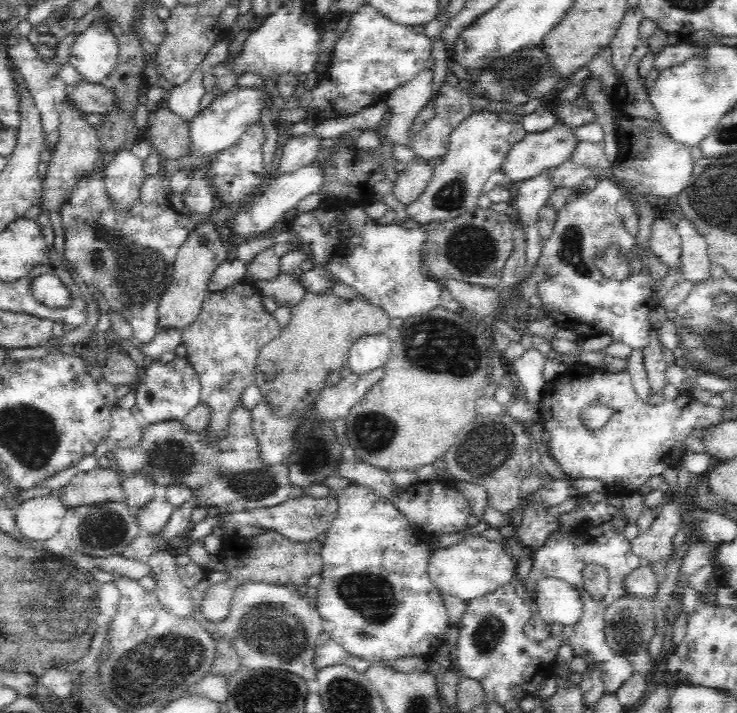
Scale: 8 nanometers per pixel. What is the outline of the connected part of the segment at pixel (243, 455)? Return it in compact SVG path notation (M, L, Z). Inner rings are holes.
M239 403L238 404L238 408L236 408L236 411L234 412L234 416L232 416L232 428L230 428L230 434L228 434L228 438L224 438L224 440L222 440L222 452L220 452L220 454L217 454L217 452L213 452L213 450L209 450L209 448L207 448L207 446L205 446L205 442L203 442L203 434L205 433L202 432L202 434L192 434L191 432L185 432L185 430L181 427L181 422L164 422L164 424L162 424L160 422L160 424L154 424L154 426L145 426L144 428L144 434L142 434L142 444L138 444L138 448L136 448L136 450L116 450L115 453L115 457L116 460L118 462L118 465L121 469L121 477L122 478L128 478L128 476L130 476L130 474L134 474L134 470L144 470L145 474L148 474L149 476L152 476L152 479L156 479L156 484L158 485L164 485L166 486L167 484L172 484L172 483L179 483L179 482L184 482L186 484L188 484L188 486L192 487L192 489L198 485L198 487L202 487L202 494L200 494L200 504L198 504L198 506L214 506L214 508L216 508L216 510L218 510L218 514L221 514L222 516L228 516L228 514L240 514L240 512L248 512L248 510L254 510L254 509L260 509L260 508L272 508L272 506L278 506L279 504L282 504L282 502L286 502L288 499L290 499L295 491L294 487L288 482L288 476L286 475L286 468L283 468L282 465L280 466L276 466L274 468L264 468L262 467L262 465L260 465L259 460L257 460L257 454L256 454L256 449L255 448L255 436L253 435L252 429L251 429L251 415L250 415L250 411L248 411L245 407L243 403Z

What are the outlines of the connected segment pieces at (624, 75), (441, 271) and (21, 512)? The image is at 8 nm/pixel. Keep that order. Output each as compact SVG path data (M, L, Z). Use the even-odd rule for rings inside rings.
M642 40L617 75L617 82L609 99L611 109L623 119L657 120L657 112L645 96L645 79L640 76L640 59L649 52L648 41Z
M476 208L447 222L434 222L428 225L430 235L426 240L427 254L424 264L428 266L428 276L439 281L456 279L462 282L476 284L482 288L495 288L499 283L501 272L513 254L514 225L506 214L497 214L490 208Z
M52 495L29 499L14 508L15 529L22 542L46 542L59 534L67 509L59 497Z

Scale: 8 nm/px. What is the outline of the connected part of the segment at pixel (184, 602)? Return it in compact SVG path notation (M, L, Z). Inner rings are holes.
M160 547L147 560L149 574L156 580L155 593L162 605L180 615L196 614L191 604L189 588L182 582L178 573L176 557L168 547Z

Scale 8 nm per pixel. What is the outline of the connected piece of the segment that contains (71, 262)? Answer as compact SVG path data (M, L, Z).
M95 172L90 176L79 184L71 202L60 212L68 269L78 273L90 289L100 290L110 308L123 314L137 343L152 342L159 300L174 275L179 251L197 227L172 209L160 174L146 178L139 204L128 215L118 215L110 209L104 195L104 177Z

